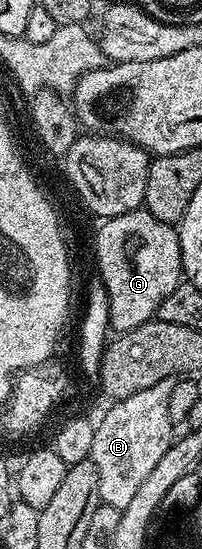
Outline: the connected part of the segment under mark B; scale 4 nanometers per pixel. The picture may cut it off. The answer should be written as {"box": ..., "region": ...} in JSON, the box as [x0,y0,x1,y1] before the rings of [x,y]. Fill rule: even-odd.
{"box":[89,375,180,510],"region":[[[175,375],[163,378],[160,382],[155,382],[153,386],[138,391],[127,399],[114,401],[110,405],[111,408],[103,412],[103,418],[98,424],[96,437],[93,438],[93,450],[89,457],[97,466],[97,474],[101,483],[99,498],[102,503],[115,506],[121,510],[125,506],[129,506],[134,495],[137,494],[138,487],[145,482],[146,475],[153,470],[154,466],[157,466],[162,455],[174,443],[175,433],[173,434],[173,427],[175,427],[175,421],[168,412],[169,394],[173,394],[173,389],[177,386],[179,379],[180,377]]]}

